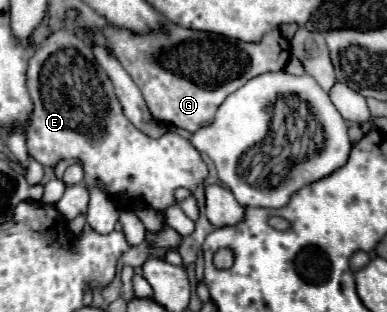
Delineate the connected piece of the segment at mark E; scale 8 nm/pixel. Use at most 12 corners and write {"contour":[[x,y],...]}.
{"contour":[[70,28],[34,50],[28,154],[68,158],[120,210],[178,204],[208,174],[152,140]]}

